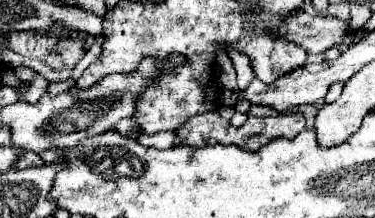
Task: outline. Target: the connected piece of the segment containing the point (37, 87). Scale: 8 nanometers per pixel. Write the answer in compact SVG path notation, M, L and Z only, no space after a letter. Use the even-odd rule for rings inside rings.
M36 74L36 78L30 82L30 90L26 94L28 102L36 102L44 92L46 92L46 86L48 86L48 80L42 78L40 74Z

